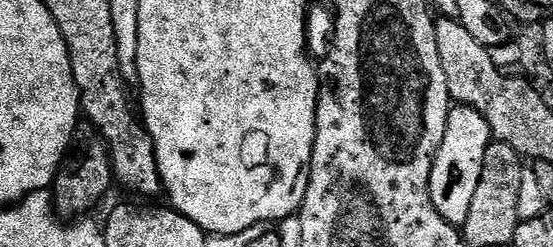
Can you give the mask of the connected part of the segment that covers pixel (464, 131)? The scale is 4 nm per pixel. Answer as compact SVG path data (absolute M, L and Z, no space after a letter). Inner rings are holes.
M455 105L448 116L444 140L434 157L430 177L432 204L448 224L463 227L468 220L468 208L472 208L472 196L480 184L480 172L484 172L484 152L492 141L490 125L480 112L467 106Z

